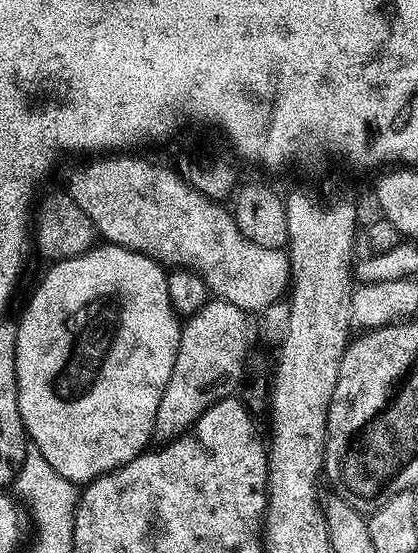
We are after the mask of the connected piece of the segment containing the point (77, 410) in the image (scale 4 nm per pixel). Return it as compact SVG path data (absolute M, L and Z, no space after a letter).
M107 243L97 244L82 255L71 257L65 261L57 261L52 269L40 281L40 286L32 293L28 306L24 309L20 321L16 325L16 390L18 391L18 411L24 424L27 440L42 456L46 463L62 475L62 479L70 479L77 483L93 481L103 473L114 471L126 463L130 463L139 453L145 452L153 440L158 415L158 403L162 403L162 391L166 391L166 383L170 379L170 371L174 371L174 359L180 346L181 318L172 306L168 273L165 266L154 257L124 246Z

